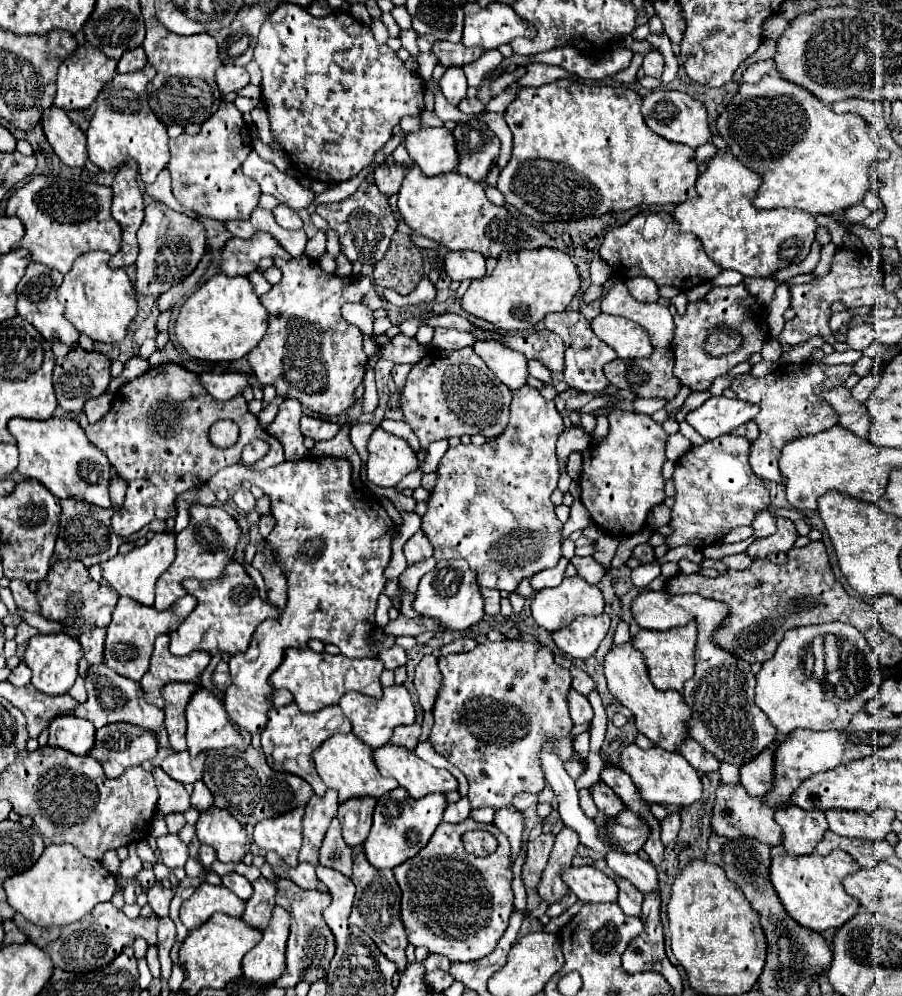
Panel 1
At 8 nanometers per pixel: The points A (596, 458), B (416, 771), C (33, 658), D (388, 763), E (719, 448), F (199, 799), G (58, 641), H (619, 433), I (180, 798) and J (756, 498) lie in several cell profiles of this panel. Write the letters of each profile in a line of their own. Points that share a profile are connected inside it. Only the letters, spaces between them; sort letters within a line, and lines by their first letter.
A H
B D
C G
E J
F
I

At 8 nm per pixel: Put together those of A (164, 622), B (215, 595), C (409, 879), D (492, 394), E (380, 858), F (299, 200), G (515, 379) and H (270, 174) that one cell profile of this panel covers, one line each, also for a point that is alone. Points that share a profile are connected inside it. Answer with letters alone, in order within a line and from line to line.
A
B
C
D
E
F H
G

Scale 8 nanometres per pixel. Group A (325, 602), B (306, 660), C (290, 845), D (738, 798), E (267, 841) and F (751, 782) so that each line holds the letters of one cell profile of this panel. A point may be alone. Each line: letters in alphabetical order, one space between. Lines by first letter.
A
B
C E
D
F

